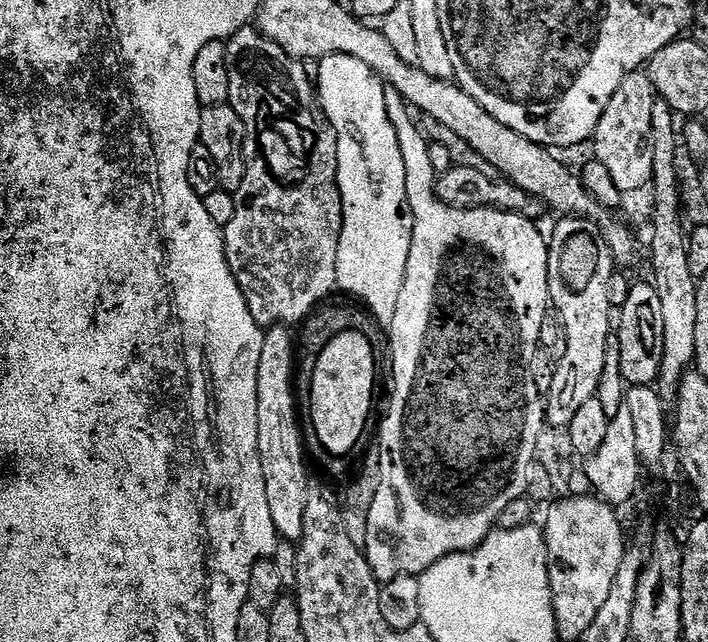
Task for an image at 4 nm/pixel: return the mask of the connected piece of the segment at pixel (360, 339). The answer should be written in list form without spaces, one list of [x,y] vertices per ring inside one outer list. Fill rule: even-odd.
[[[357,330],[355,332],[343,332],[338,334],[338,338],[334,338],[326,347],[318,353],[316,359],[316,369],[312,372],[312,419],[310,420],[311,431],[314,432],[320,428],[320,435],[316,440],[322,438],[324,444],[328,444],[328,448],[332,448],[333,452],[348,452],[348,448],[352,448],[352,444],[360,440],[364,440],[360,434],[360,428],[370,428],[370,421],[372,416],[372,399],[377,399],[378,396],[378,367],[376,368],[376,352],[372,349],[372,344],[363,336],[363,331]]]

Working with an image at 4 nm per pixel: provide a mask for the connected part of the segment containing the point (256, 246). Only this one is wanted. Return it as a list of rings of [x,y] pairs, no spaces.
[[[258,30],[241,31],[227,41],[228,45],[228,69],[230,70],[230,94],[228,95],[232,109],[243,118],[245,125],[250,126],[248,137],[244,139],[244,161],[246,162],[246,174],[242,178],[242,186],[235,192],[236,209],[234,218],[223,229],[224,249],[228,255],[228,265],[232,267],[236,281],[240,283],[240,289],[244,297],[248,299],[250,312],[261,326],[293,326],[299,325],[308,319],[312,309],[317,304],[329,299],[337,291],[336,275],[338,274],[338,242],[344,225],[344,211],[342,210],[342,194],[338,186],[338,134],[336,125],[331,124],[328,115],[320,107],[317,89],[314,80],[308,77],[308,72],[301,61],[294,59],[290,54],[282,50],[270,38],[266,38]]]

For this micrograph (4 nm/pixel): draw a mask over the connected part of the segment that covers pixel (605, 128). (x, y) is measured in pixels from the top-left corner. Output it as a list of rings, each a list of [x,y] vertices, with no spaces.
[[[647,71],[632,72],[626,78],[622,78],[622,86],[614,90],[614,98],[610,98],[610,106],[606,106],[596,127],[595,159],[600,160],[602,166],[606,166],[606,170],[610,170],[621,194],[652,183],[654,154],[651,119],[654,117],[657,99],[656,88]]]

